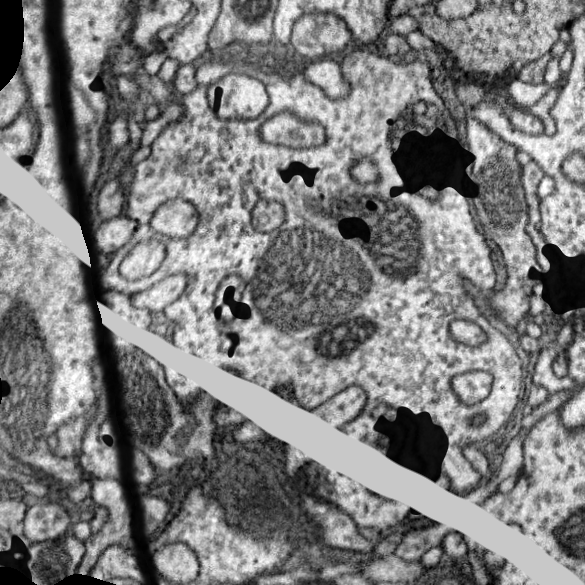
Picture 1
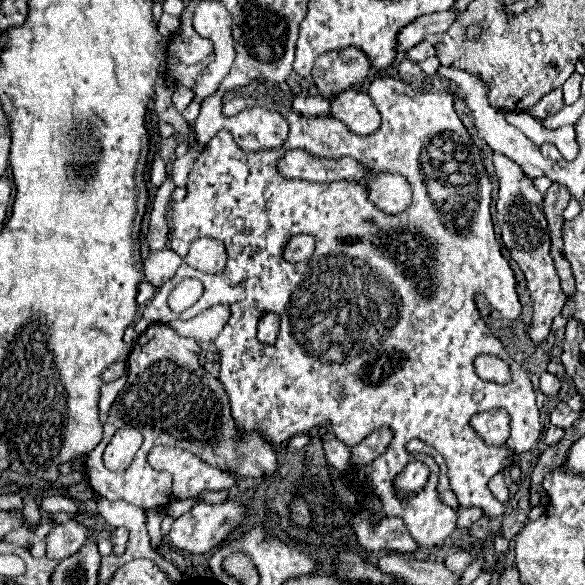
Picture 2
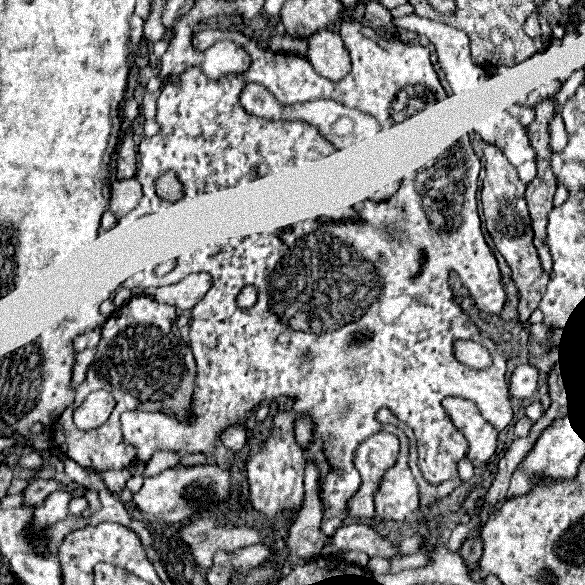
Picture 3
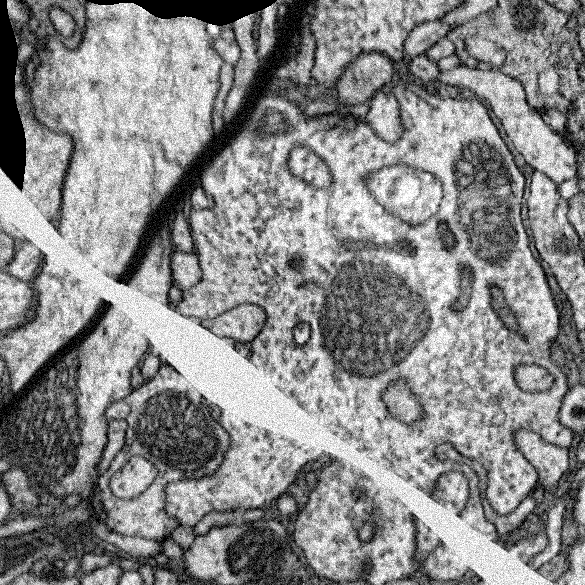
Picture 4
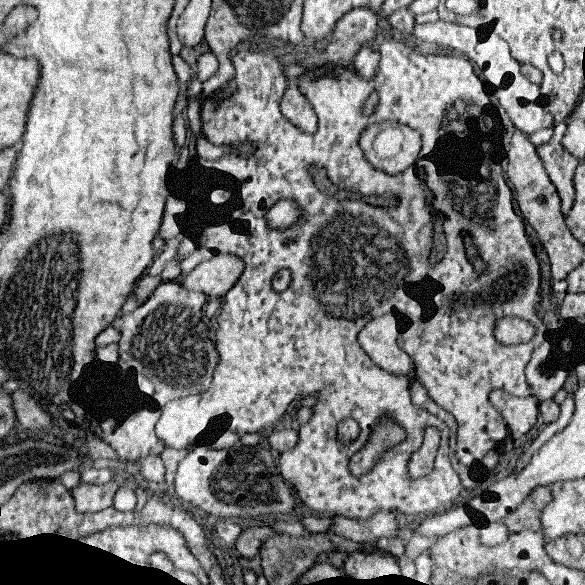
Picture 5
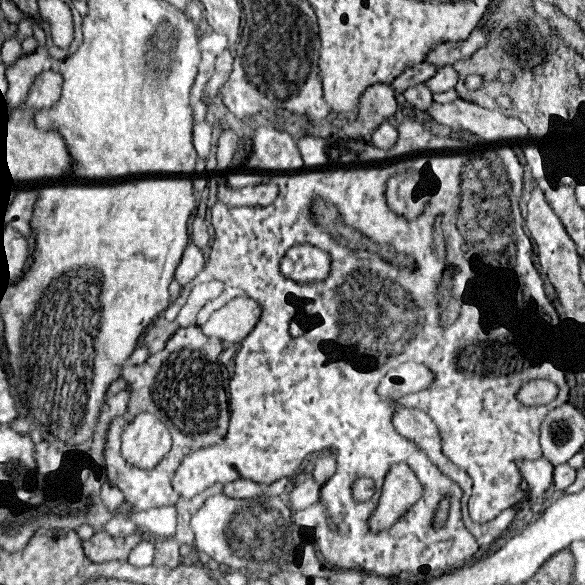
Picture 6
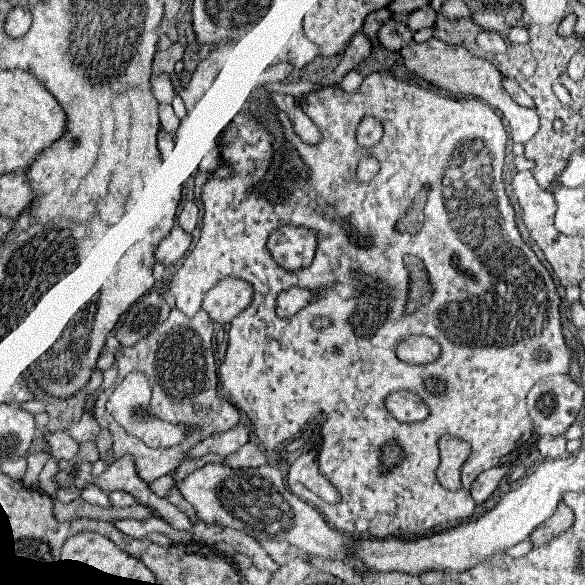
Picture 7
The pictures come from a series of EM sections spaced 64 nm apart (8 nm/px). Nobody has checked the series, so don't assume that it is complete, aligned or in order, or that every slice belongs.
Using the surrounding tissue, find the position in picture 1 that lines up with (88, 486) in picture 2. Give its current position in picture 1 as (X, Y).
(74, 461)

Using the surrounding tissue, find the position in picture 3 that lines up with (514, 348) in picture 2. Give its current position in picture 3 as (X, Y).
(491, 336)

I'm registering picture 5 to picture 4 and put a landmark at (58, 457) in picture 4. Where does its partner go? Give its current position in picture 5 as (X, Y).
(53, 380)

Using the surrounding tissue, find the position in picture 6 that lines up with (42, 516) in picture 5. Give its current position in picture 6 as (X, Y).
(56, 570)

